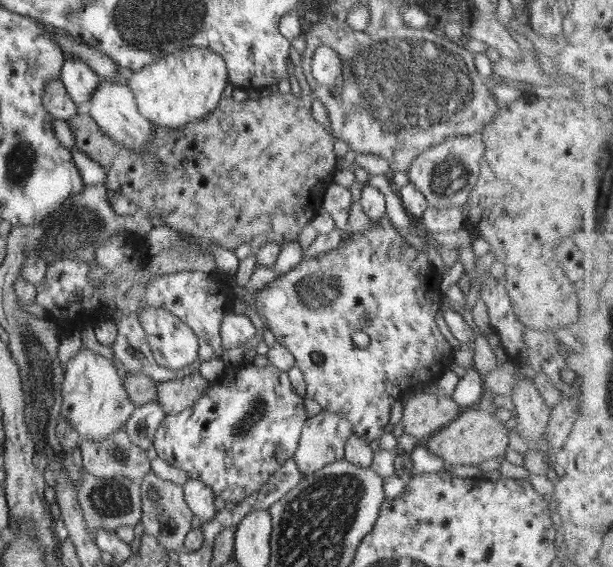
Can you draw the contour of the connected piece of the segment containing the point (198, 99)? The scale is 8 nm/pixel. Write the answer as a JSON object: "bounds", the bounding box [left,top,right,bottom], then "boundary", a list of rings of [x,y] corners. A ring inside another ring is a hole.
{"bounds":[127,47,228,129],"boundary":[[[185,47],[133,72],[127,80],[140,114],[157,126],[177,129],[202,121],[223,99],[228,69],[221,55],[205,47]]]}

